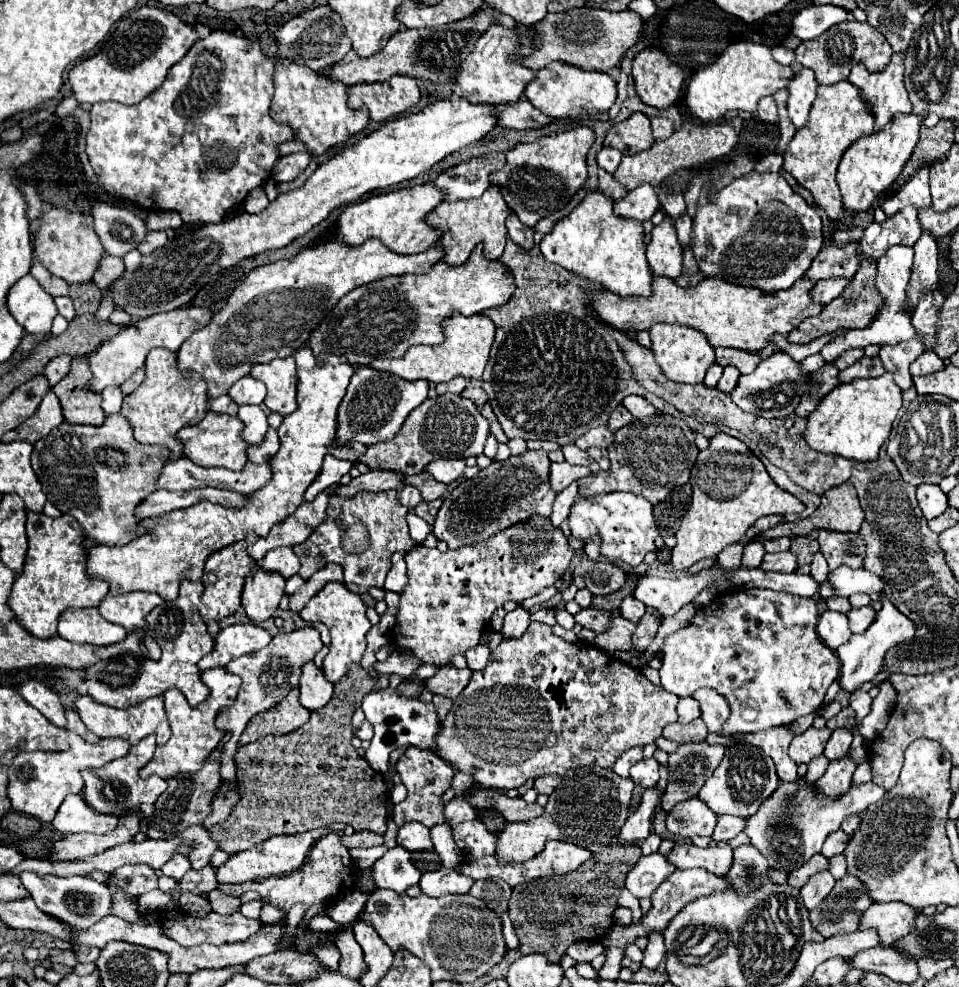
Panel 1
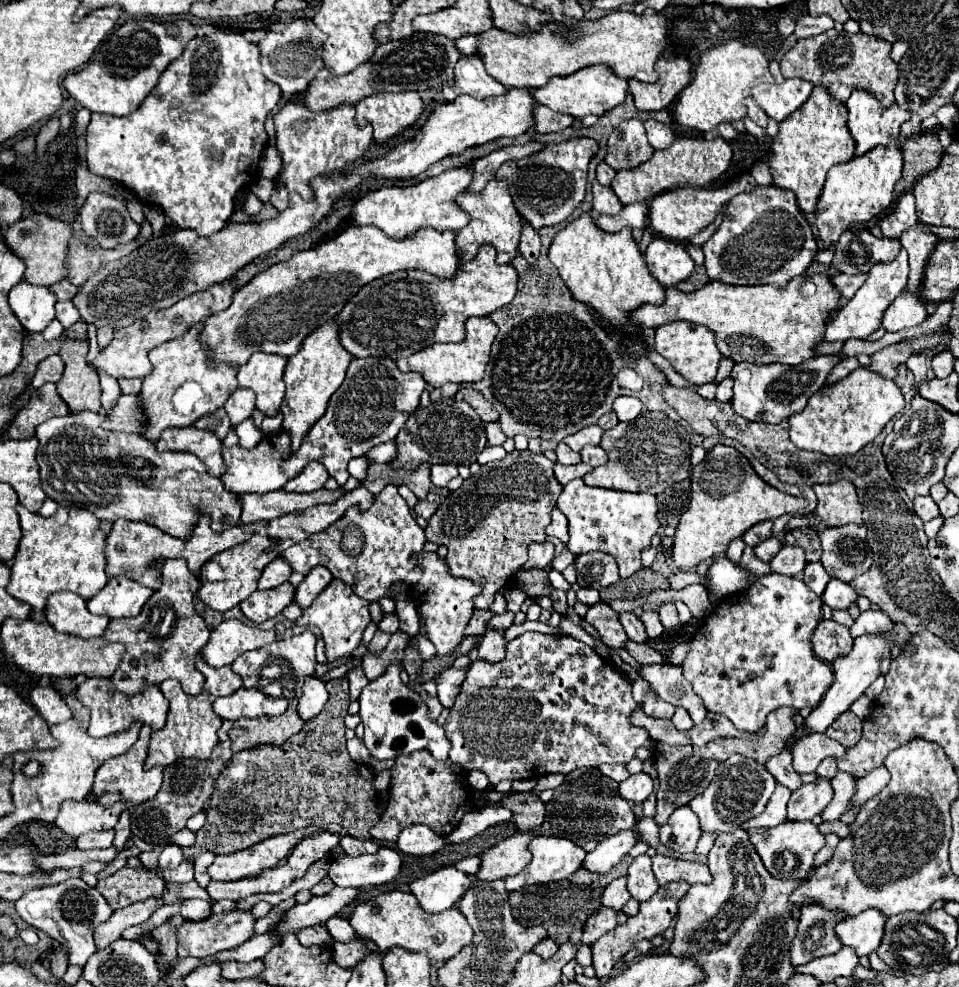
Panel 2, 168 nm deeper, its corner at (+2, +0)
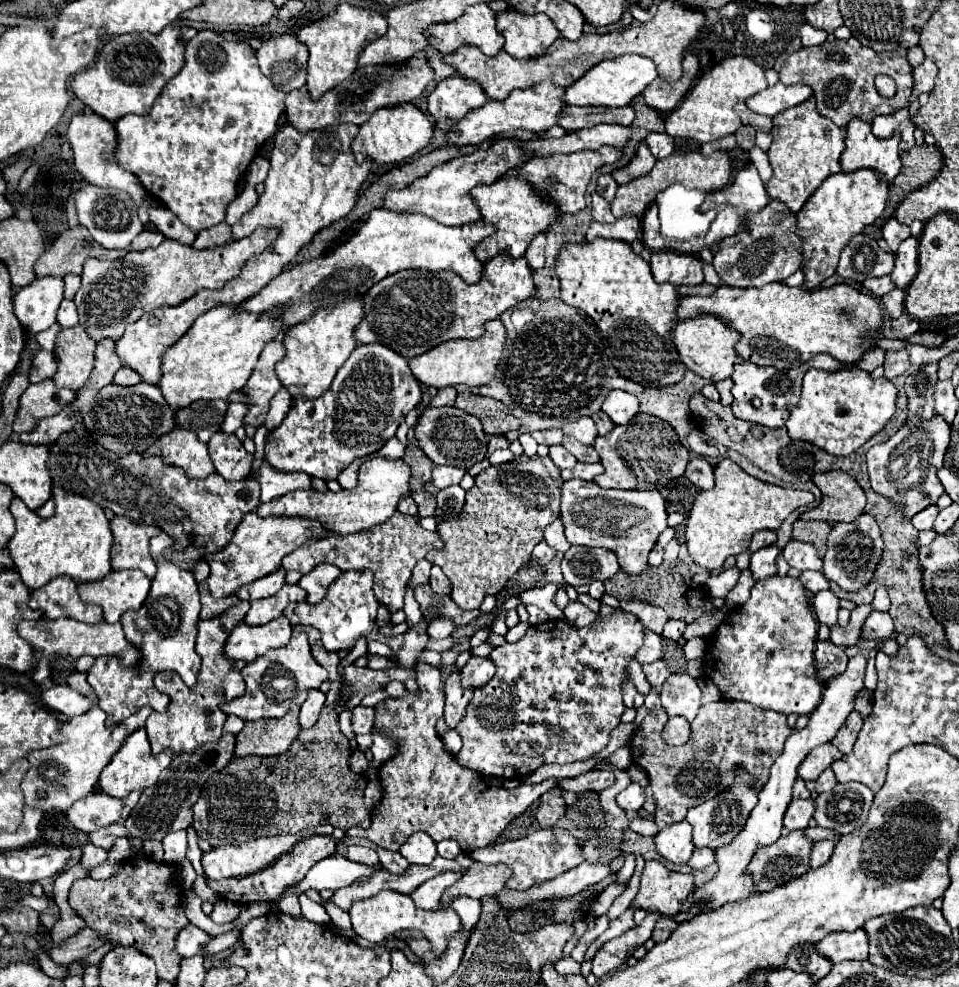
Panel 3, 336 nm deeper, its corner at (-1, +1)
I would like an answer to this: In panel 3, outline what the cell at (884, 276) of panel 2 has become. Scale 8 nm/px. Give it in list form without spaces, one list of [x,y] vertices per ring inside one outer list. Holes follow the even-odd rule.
[[[909,237],[901,243],[897,257],[895,257],[895,269],[891,273],[891,279],[899,289],[905,289],[913,277],[917,275],[917,245],[919,241],[915,237]]]

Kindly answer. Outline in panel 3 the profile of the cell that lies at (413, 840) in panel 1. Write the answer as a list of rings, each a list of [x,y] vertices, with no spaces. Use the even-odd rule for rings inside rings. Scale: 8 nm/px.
[[[417,831],[413,833],[405,843],[403,847],[399,849],[399,853],[409,861],[409,863],[419,863],[419,865],[429,865],[435,855],[437,855],[437,849],[435,849],[435,841],[423,833],[423,831]]]

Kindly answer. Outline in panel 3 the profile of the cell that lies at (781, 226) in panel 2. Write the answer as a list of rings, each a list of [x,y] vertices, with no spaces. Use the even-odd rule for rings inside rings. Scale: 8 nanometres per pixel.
[[[769,201],[765,209],[749,217],[749,231],[727,237],[715,251],[713,267],[721,281],[731,287],[763,287],[793,275],[803,259],[801,239],[795,233],[795,215],[781,201]]]

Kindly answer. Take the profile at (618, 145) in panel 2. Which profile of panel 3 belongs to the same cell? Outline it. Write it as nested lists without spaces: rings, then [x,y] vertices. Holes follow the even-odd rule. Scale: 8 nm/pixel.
[[[641,143],[639,149],[637,149],[637,155],[631,159],[631,163],[629,163],[627,167],[619,169],[619,171],[613,171],[613,179],[615,179],[619,185],[623,185],[623,183],[629,183],[631,179],[643,177],[643,175],[647,175],[647,173],[653,169],[655,161],[657,161],[657,159],[651,155],[649,147],[647,147],[645,143]]]

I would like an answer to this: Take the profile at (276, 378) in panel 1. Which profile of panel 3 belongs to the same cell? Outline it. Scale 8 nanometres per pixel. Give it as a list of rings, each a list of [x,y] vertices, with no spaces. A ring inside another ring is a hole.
[[[279,339],[267,343],[245,387],[231,393],[229,401],[241,401],[247,405],[247,415],[243,419],[247,425],[259,427],[265,423],[269,401],[281,389],[279,377],[275,375],[275,363],[283,359],[283,355],[285,355],[285,347]]]

